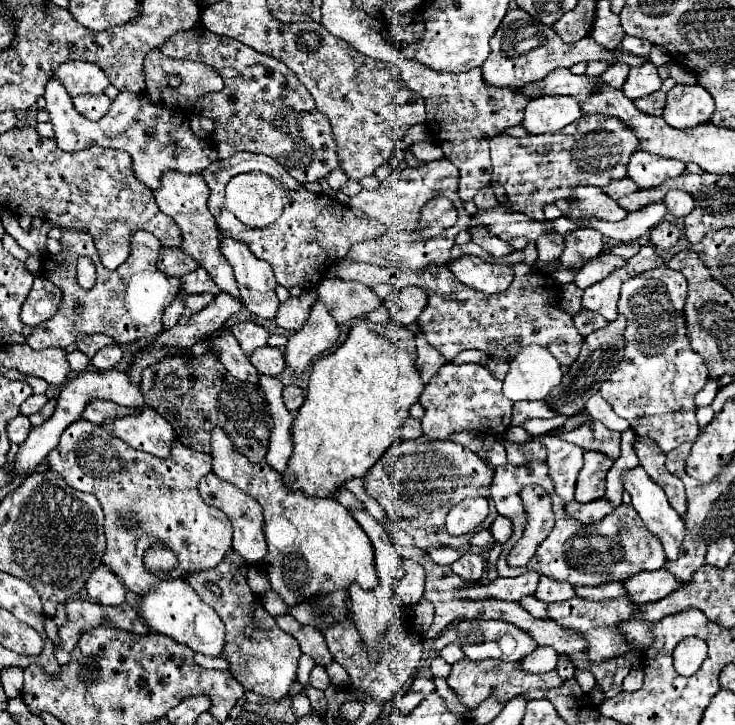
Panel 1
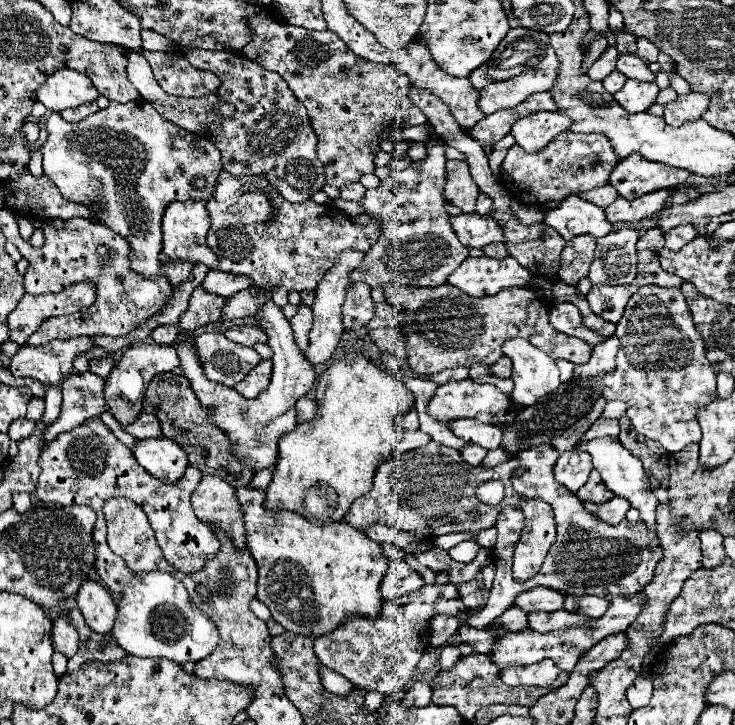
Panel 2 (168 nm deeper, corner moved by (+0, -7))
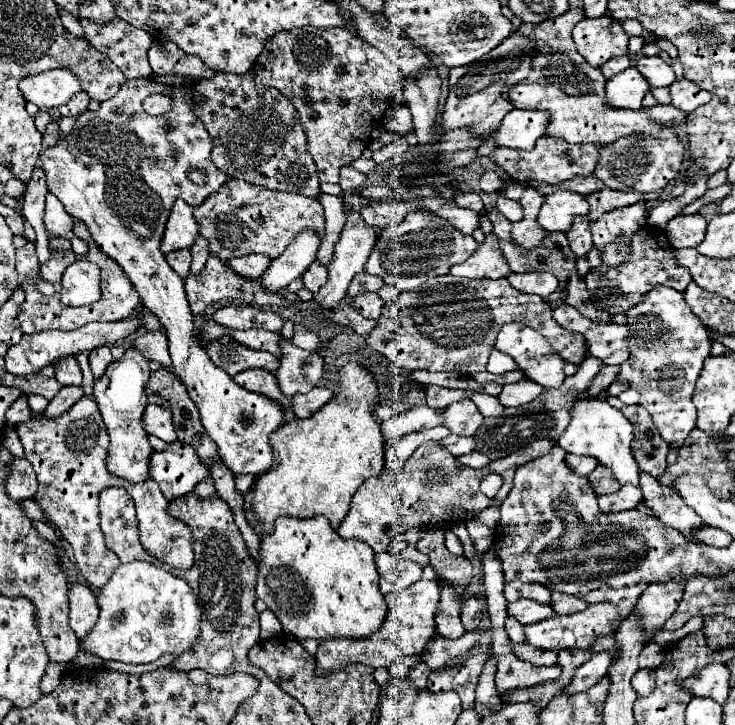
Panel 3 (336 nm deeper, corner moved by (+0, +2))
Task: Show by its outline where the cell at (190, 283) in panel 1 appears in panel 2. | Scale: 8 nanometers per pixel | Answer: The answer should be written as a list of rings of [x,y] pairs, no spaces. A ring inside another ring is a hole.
[[[210,270],[202,282],[202,288],[210,294],[218,294],[218,296],[228,298],[240,290],[246,290],[250,284],[252,284],[252,278],[226,274],[222,270]]]

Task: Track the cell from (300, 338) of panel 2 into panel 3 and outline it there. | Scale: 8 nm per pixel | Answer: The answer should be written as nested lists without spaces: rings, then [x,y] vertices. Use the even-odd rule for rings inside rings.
[[[298,324],[294,326],[292,343],[294,343],[296,347],[300,347],[300,349],[310,351],[310,353],[314,353],[314,351],[320,349],[320,339],[316,337],[316,334]]]

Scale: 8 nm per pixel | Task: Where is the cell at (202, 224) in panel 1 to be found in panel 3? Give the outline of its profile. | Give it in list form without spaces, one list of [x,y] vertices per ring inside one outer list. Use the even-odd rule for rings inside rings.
[[[178,199],[174,203],[170,217],[168,217],[168,223],[166,223],[162,243],[160,243],[160,249],[164,255],[170,251],[192,247],[192,243],[198,235],[198,225],[194,221],[192,211],[194,211],[194,207],[184,203],[182,199]]]

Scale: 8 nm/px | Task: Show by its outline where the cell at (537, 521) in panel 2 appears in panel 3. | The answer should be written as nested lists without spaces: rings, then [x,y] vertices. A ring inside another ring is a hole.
[[[540,439],[540,441],[534,441],[532,445],[520,449],[518,453],[490,461],[484,469],[466,467],[466,469],[458,471],[456,457],[452,453],[448,453],[448,449],[444,449],[442,445],[424,443],[406,461],[402,473],[398,473],[398,475],[382,473],[378,477],[368,479],[366,483],[362,483],[362,487],[352,497],[350,511],[348,511],[346,519],[338,527],[338,535],[344,539],[360,539],[360,541],[368,543],[376,553],[382,553],[388,549],[388,543],[396,535],[404,533],[410,527],[454,525],[454,523],[458,523],[458,509],[464,509],[464,513],[466,513],[464,519],[472,519],[482,509],[486,509],[490,503],[488,497],[482,495],[478,489],[478,483],[488,473],[498,473],[504,479],[504,485],[496,494],[497,500],[503,501],[513,487],[514,471],[520,465],[548,453],[548,449],[552,449],[552,445],[554,445],[552,439]],[[458,483],[474,483],[474,487],[466,487],[466,489],[458,491]]]

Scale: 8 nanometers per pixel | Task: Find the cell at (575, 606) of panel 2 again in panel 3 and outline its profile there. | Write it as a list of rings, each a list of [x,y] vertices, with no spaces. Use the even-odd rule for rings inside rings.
[[[552,593],[552,609],[556,611],[556,615],[572,615],[578,611],[584,611],[588,607],[588,603],[580,597],[572,597],[566,593]]]

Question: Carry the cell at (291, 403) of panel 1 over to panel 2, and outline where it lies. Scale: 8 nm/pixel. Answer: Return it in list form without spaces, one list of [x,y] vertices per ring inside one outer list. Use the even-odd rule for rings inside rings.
[[[300,398],[296,402],[296,418],[298,422],[308,422],[314,418],[314,412],[316,412],[316,402],[310,400],[310,398]]]

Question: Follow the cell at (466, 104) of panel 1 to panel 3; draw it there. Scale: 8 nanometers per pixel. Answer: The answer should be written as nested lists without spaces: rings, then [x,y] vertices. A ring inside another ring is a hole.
[[[456,183],[454,187],[458,189],[454,201],[456,201],[460,207],[472,209],[472,211],[476,211],[476,213],[482,213],[482,211],[484,211],[484,203],[482,203],[482,199],[480,199],[478,193],[466,193],[464,187],[462,187],[462,183]]]

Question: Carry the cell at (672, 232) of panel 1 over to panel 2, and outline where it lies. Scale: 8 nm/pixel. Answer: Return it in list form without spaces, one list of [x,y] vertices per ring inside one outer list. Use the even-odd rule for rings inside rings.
[[[682,224],[682,226],[676,226],[676,228],[672,228],[670,232],[664,234],[664,240],[666,240],[664,246],[668,250],[680,250],[688,242],[692,242],[696,236],[698,236],[698,232],[692,224]]]

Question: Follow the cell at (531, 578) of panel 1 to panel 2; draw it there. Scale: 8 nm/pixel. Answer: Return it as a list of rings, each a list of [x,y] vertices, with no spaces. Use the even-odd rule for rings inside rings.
[[[424,584],[420,590],[414,590],[398,600],[386,600],[378,616],[348,616],[336,630],[316,638],[314,652],[326,668],[342,674],[344,678],[346,672],[352,672],[352,686],[360,690],[376,690],[384,696],[390,696],[396,690],[404,690],[412,682],[410,678],[428,646],[426,630],[432,616],[458,616],[462,612],[464,604],[456,586]]]

